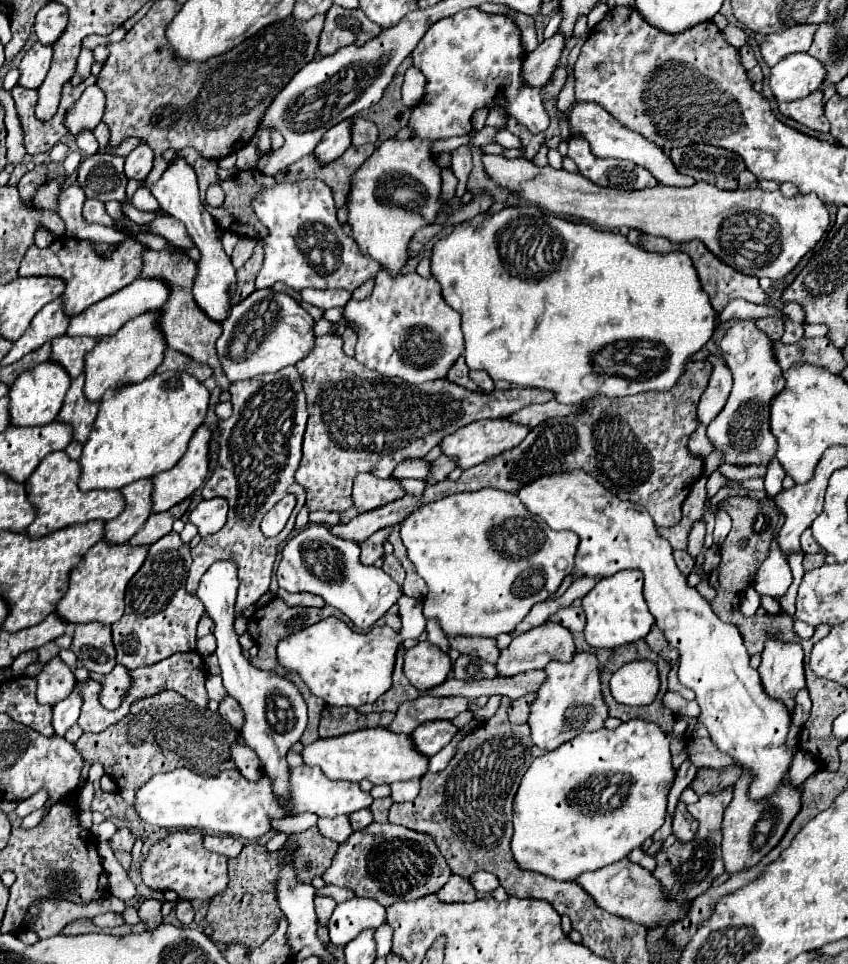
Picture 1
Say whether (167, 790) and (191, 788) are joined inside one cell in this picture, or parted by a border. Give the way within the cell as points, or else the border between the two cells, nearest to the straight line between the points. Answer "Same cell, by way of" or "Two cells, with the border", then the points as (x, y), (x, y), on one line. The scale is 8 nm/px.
Same cell, by way of (179, 790)

